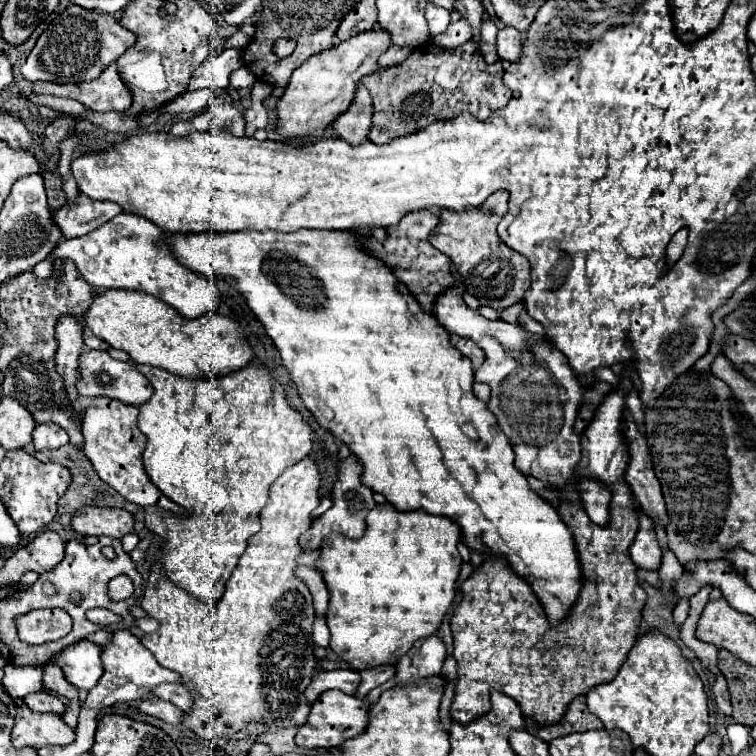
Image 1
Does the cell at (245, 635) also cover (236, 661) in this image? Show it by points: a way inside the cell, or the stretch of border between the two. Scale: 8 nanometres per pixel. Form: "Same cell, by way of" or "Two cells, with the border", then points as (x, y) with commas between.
Same cell, by way of (238, 646)

